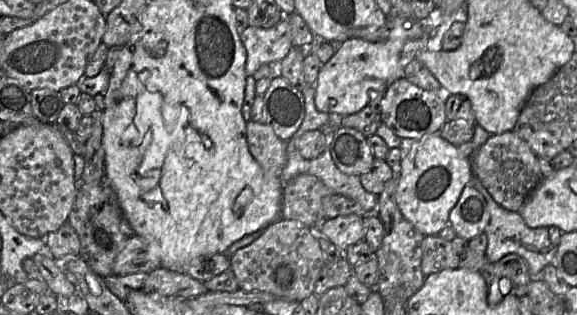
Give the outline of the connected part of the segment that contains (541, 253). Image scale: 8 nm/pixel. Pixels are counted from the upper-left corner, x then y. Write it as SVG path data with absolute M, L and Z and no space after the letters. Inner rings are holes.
M473 176L469 184L484 197L490 213L490 220L484 231L488 239L485 253L488 262L495 263L507 254L517 254L527 261L531 278L540 280L541 270L551 263L557 251L557 247L550 240L548 227L529 227L519 212L509 211L500 206L477 177Z

